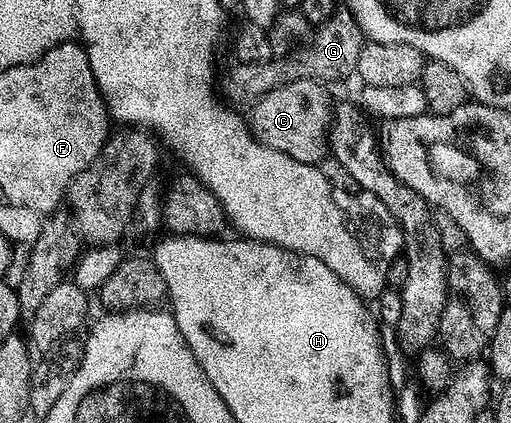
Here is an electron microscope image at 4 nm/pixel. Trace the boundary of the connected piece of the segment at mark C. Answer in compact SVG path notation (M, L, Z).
M299 79L276 87L273 91L261 97L251 108L250 126L253 135L270 149L278 149L278 153L286 153L290 157L294 157L294 161L319 165L330 151L334 99L328 96L328 91L329 88L325 84L317 83L314 79Z

